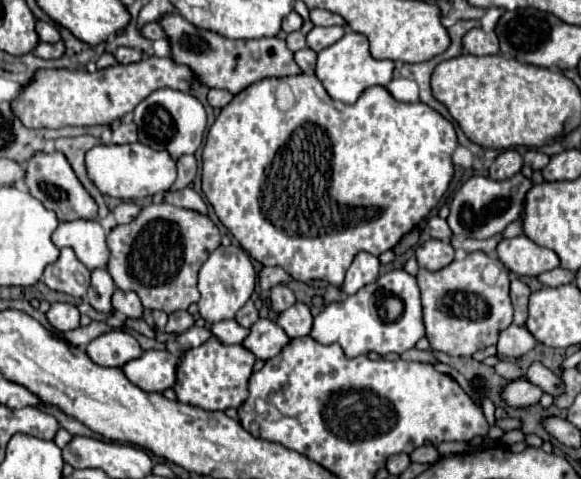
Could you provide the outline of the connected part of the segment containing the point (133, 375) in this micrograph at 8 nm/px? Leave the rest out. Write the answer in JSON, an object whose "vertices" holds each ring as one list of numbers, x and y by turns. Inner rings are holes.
{"vertices":[[144,351,142,357,122,365,124,375,140,389,162,393,176,381,176,357,168,351]]}

